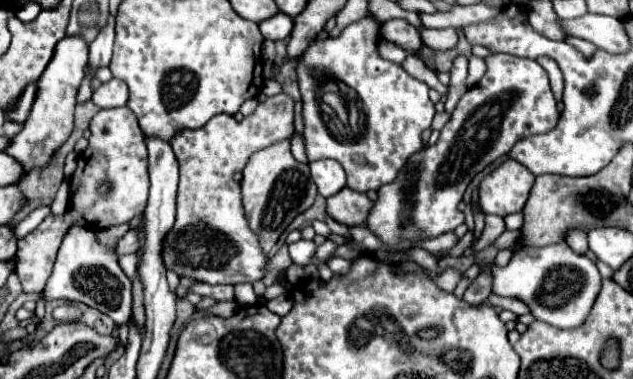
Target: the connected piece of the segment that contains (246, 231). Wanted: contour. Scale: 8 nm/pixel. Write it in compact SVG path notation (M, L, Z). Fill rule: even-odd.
M279 93L259 103L253 115L243 121L235 121L229 113L219 113L201 129L181 129L181 133L173 137L171 147L179 161L179 189L177 219L163 241L163 255L173 257L163 259L165 269L209 285L253 283L263 277L267 257L257 243L257 235L247 225L239 183L233 175L247 165L257 149L283 141L291 133L293 99Z

